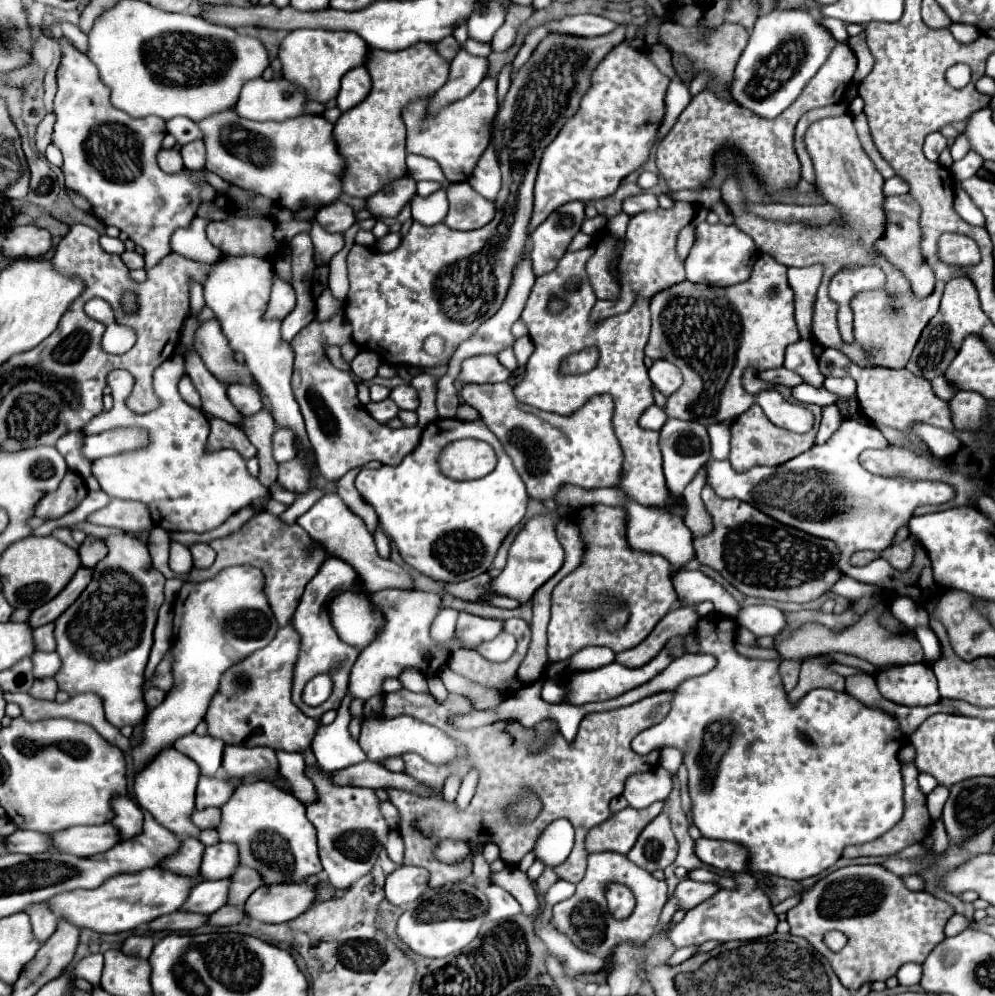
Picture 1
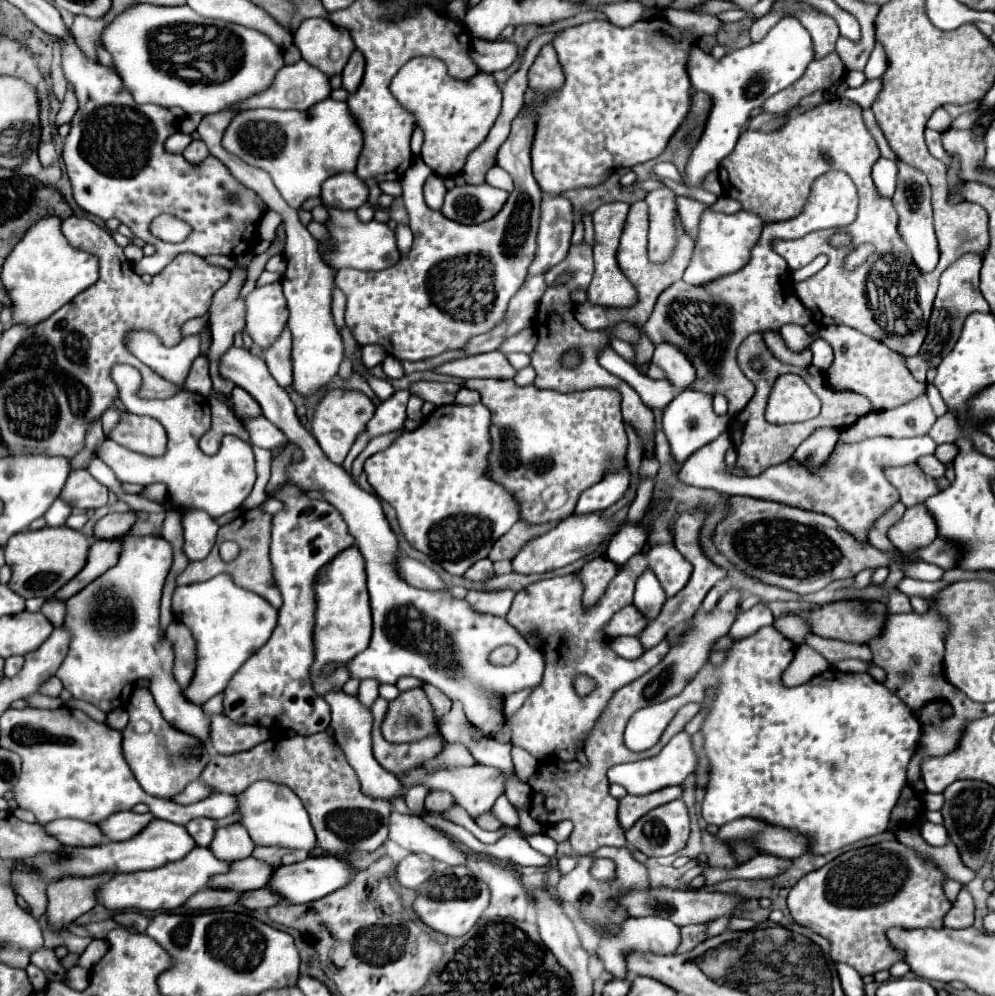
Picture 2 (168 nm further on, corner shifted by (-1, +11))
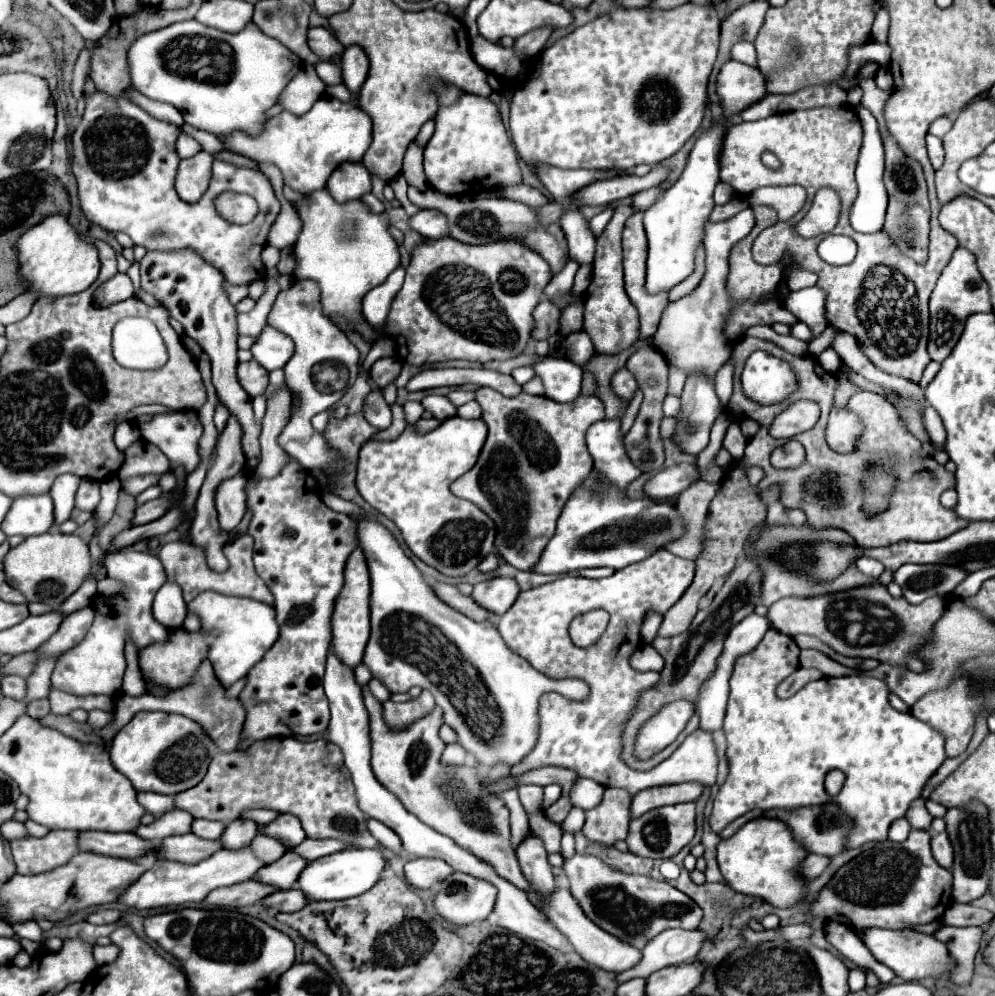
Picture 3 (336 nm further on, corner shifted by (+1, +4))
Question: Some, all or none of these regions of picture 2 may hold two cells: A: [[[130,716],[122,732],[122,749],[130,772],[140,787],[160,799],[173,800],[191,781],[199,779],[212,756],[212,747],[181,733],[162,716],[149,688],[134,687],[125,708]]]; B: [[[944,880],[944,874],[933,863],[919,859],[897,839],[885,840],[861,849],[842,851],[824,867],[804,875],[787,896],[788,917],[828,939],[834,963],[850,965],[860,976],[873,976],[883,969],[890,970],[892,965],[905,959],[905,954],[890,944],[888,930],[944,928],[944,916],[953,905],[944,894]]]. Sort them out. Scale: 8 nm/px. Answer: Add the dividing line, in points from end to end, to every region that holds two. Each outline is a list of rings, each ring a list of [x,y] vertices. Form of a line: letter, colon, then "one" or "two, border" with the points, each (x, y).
A: one
B: one

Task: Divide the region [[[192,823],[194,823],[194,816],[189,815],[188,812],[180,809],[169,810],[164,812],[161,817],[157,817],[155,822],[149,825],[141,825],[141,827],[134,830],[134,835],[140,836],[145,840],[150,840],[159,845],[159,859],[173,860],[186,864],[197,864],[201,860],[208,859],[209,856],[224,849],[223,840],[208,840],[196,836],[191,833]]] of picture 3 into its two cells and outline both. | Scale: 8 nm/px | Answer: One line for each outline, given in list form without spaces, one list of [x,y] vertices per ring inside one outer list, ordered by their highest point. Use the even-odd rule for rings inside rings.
[[[180,809],[164,812],[149,825],[141,825],[134,830],[134,835],[157,844],[163,842],[168,836],[177,836],[191,833],[194,816]]]
[[[188,833],[177,836],[168,836],[159,843],[159,859],[173,860],[186,864],[197,864],[201,860],[224,849],[223,840],[208,840]]]

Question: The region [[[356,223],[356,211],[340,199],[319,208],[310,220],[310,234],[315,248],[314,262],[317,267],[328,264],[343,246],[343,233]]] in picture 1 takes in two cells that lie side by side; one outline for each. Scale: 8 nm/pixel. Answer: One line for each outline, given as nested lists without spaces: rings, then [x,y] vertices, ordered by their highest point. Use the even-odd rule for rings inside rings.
[[[340,199],[326,204],[315,213],[316,222],[329,233],[345,233],[356,223],[356,211]]]
[[[315,217],[310,220],[309,233],[313,246],[315,248],[314,262],[317,267],[322,267],[324,264],[328,264],[343,246],[345,246],[345,240],[341,233],[329,233],[316,222]]]

